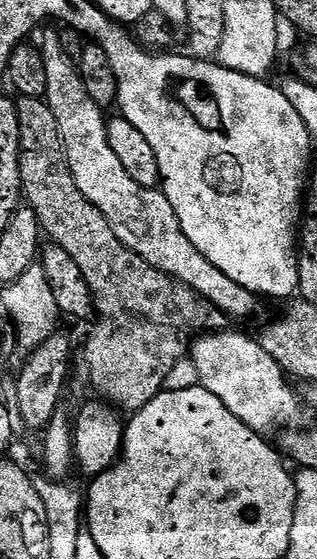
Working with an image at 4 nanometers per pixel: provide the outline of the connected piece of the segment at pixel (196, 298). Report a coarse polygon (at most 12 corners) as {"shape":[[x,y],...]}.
{"shape":[[21,98],[20,190],[96,324],[88,379],[142,410],[229,316],[82,197],[47,102]]}

